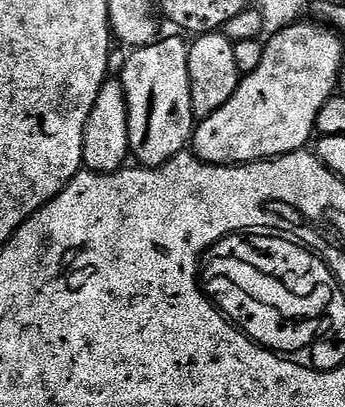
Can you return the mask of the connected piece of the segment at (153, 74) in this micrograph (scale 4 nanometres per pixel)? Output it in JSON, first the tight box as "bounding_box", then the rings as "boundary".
{"bounding_box":[120,36,196,167],"boundary":[[[181,36],[166,37],[135,48],[129,54],[120,80],[128,103],[128,139],[135,161],[142,167],[163,165],[191,144],[196,118],[188,79],[187,42]]]}

